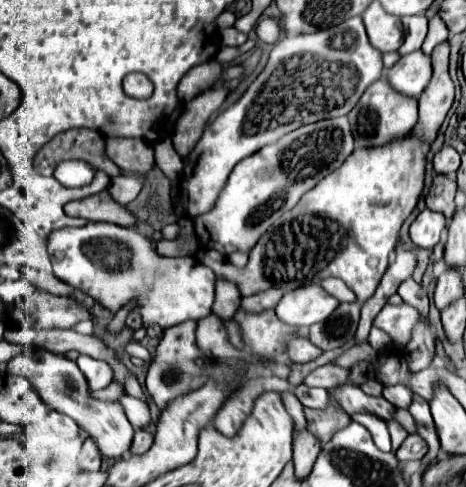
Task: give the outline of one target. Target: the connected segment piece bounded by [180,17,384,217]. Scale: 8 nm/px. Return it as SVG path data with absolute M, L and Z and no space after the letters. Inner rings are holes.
M360 17L318 33L280 37L262 73L238 101L220 111L212 123L206 123L200 141L186 157L180 180L182 213L186 217L206 213L240 159L306 123L348 115L362 93L380 79L382 69L382 53L370 45ZM308 97L312 97L312 107Z

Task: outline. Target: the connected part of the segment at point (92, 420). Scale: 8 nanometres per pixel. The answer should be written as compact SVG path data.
M46 349L24 351L24 353L20 353L20 355L16 355L16 357L12 357L8 361L8 373L10 375L22 375L22 377L26 377L34 385L34 389L38 391L38 395L42 397L42 401L50 409L60 411L60 413L72 417L78 425L82 425L82 429L90 437L96 439L98 449L100 449L100 453L104 457L116 459L116 457L124 457L130 451L132 437L134 437L134 427L126 421L120 403L118 401L104 403L104 401L90 399L88 383L86 383L82 371L68 357L50 353Z

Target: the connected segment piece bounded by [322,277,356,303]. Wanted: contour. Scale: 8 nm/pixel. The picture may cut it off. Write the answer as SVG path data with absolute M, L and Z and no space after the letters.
M330 277L328 281L322 281L322 287L324 291L328 291L332 297L336 297L340 303L354 303L356 301L356 295L344 285L344 281L340 279L334 279Z

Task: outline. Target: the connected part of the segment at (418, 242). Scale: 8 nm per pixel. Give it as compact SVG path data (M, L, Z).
M424 209L410 225L410 239L416 247L432 249L434 245L438 245L444 229L446 229L446 217L442 213Z

